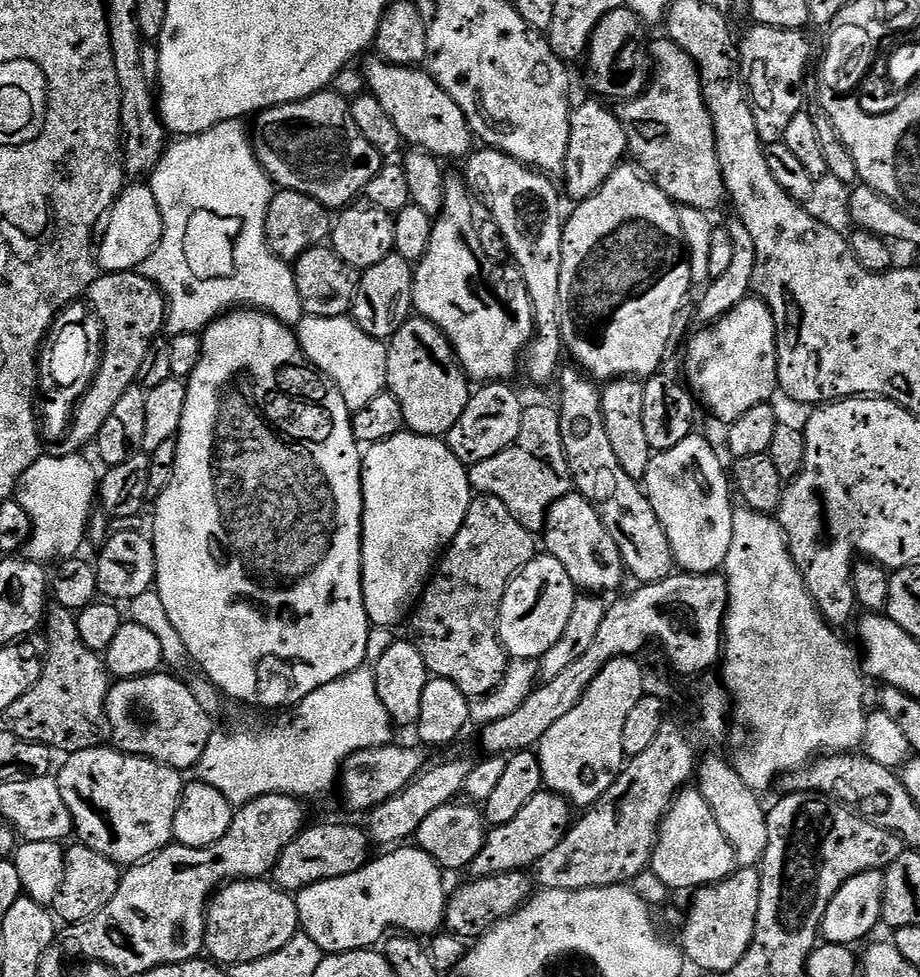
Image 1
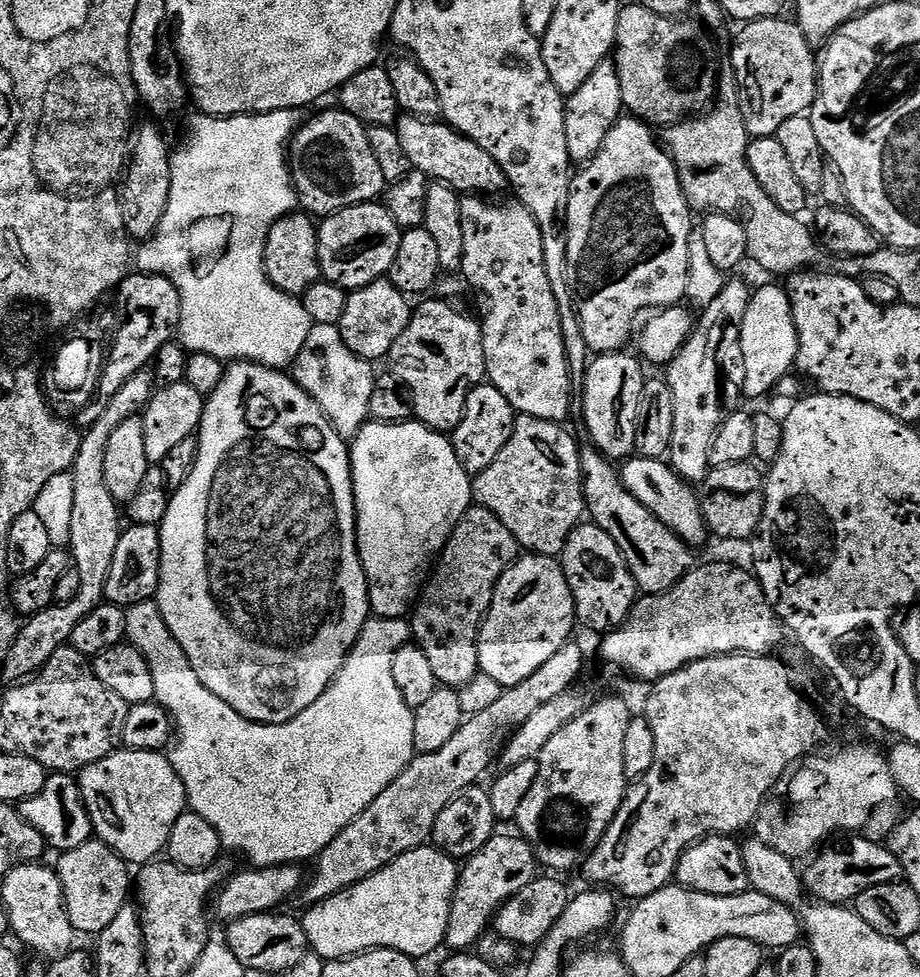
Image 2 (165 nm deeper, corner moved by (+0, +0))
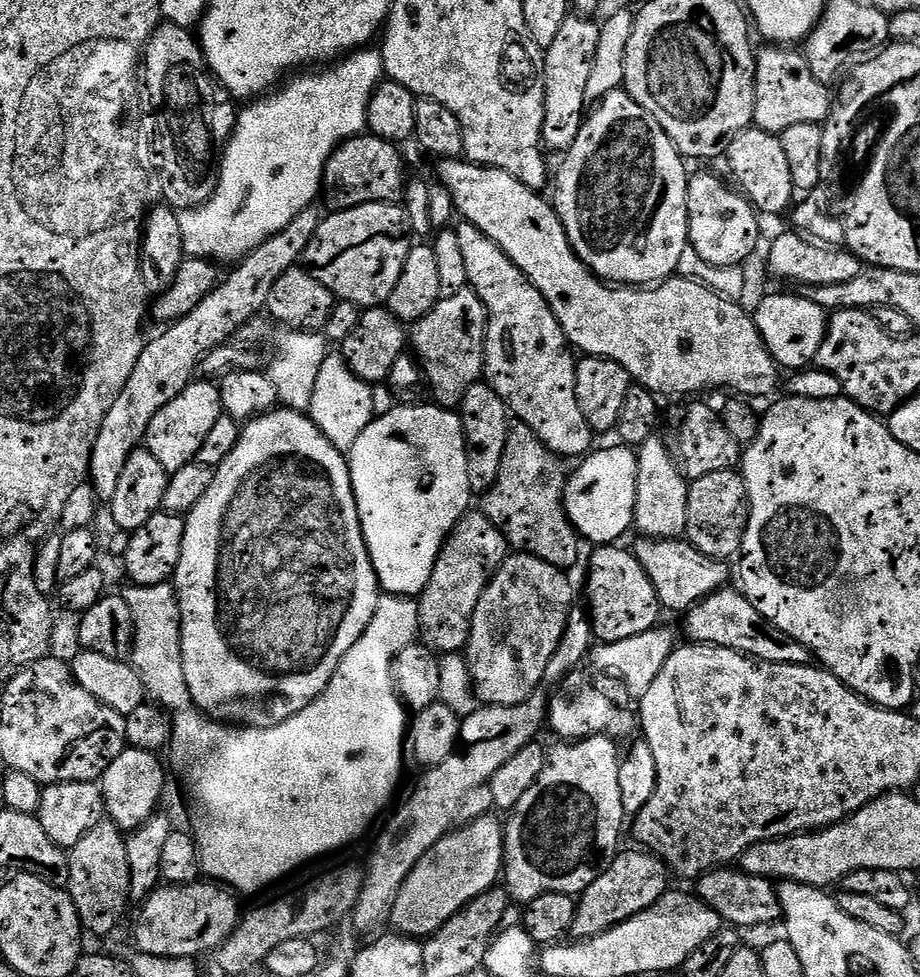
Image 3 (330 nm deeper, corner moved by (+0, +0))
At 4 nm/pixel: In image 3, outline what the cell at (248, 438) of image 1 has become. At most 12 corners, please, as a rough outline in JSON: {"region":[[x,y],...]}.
{"region":[[252,417],[184,521],[182,674],[310,706],[382,589],[348,461]]}

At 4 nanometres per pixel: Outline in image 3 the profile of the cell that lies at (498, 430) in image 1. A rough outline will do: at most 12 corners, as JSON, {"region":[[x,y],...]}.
{"region":[[486,382],[458,406],[473,493],[498,478],[510,413]]}

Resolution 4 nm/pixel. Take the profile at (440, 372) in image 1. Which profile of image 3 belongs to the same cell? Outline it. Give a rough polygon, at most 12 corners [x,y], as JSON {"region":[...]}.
{"region":[[466,287],[415,321],[410,344],[455,409],[484,374],[488,312]]}

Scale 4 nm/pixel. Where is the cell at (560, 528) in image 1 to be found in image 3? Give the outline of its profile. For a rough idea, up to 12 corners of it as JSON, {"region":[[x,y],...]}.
{"region":[[600,546],[587,611],[601,644],[661,623],[635,551]]}

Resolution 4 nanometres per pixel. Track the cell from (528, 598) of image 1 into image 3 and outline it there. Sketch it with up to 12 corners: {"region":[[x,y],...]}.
{"region":[[509,555],[466,645],[481,705],[544,684],[574,607],[565,569]]}

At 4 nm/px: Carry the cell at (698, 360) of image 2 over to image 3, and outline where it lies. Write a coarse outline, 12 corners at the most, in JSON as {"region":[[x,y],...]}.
{"region":[[638,448],[635,531],[686,533],[688,486],[673,449]]}

